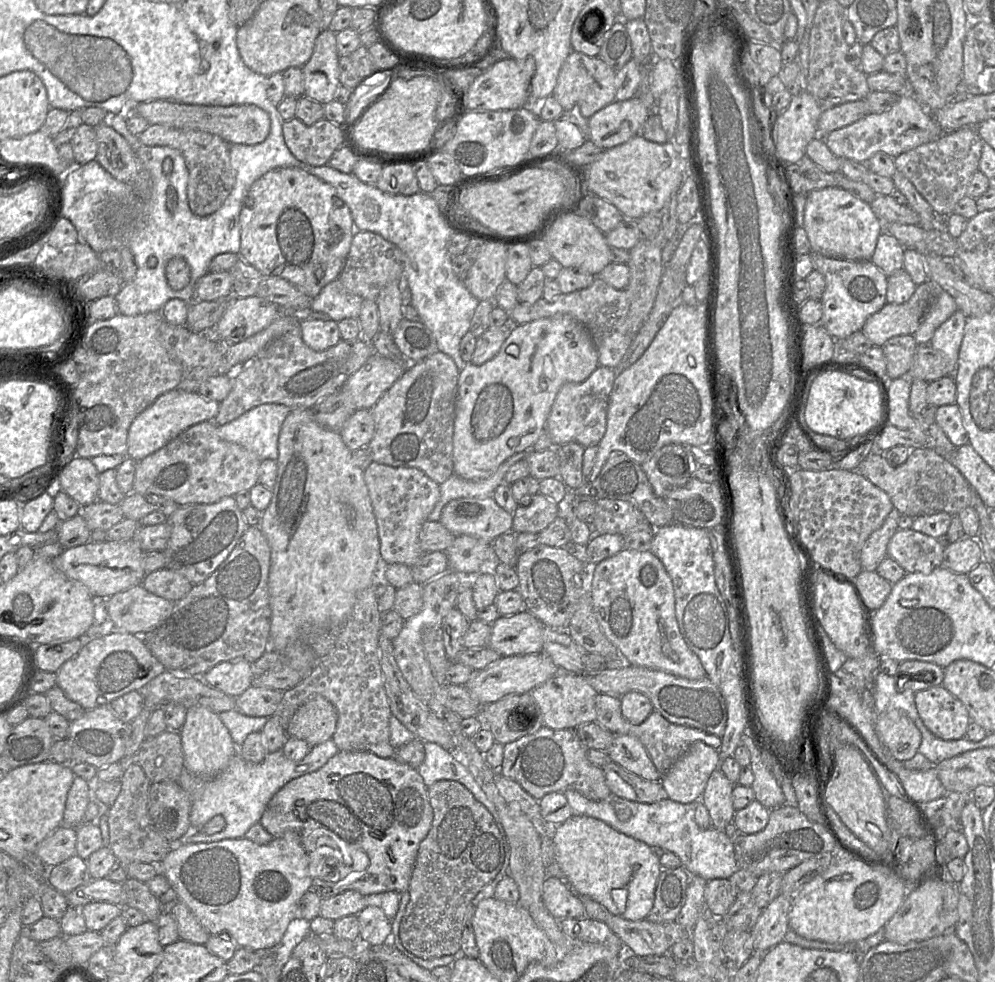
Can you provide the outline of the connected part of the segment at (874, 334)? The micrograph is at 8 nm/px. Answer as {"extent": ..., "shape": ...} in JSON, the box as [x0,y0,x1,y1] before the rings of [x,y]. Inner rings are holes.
{"extent":[862,280,936,347],"shape":[[[929,280],[919,284],[907,302],[886,303],[880,311],[871,315],[862,327],[862,333],[874,346],[880,347],[892,337],[913,335],[919,328],[936,291],[935,285]]]}

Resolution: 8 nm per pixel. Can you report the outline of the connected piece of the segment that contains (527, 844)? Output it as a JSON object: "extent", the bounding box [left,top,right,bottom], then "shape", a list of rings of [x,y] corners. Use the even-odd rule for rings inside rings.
{"extent":[479,782,581,953],"shape":[[[493,782],[479,785],[487,795],[488,799],[494,804],[499,819],[508,836],[511,855],[507,876],[510,876],[518,886],[518,904],[529,912],[533,920],[556,946],[559,953],[567,953],[581,940],[575,940],[567,936],[559,926],[560,920],[555,919],[544,906],[542,899],[542,885],[545,880],[545,867],[541,855],[541,837],[543,830],[516,805],[507,802],[499,794]]]}

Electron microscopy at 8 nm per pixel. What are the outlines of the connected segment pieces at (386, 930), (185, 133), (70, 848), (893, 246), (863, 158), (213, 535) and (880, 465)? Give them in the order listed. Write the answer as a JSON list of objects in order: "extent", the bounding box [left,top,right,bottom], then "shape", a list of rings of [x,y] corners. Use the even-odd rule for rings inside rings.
[{"extent":[358,906,393,945],"shape":[[[366,906],[358,914],[359,938],[369,945],[381,945],[393,939],[391,920],[376,906]]]},{"extent":[138,124,235,216],"shape":[[[150,124],[138,135],[147,146],[170,146],[178,149],[188,169],[187,197],[191,211],[206,216],[217,211],[230,194],[235,174],[230,164],[229,144],[220,136],[201,130],[183,130],[163,124]]]},{"extent":[36,825,77,867],"shape":[[[61,825],[38,845],[36,854],[53,867],[77,855],[76,842],[76,828]]]},{"extent":[870,232,905,277],"shape":[[[883,232],[878,237],[870,261],[889,277],[903,268],[904,250],[905,248],[895,237],[888,232]]]},{"extent":[818,90,943,163],"shape":[[[907,90],[900,93],[898,102],[890,110],[882,113],[868,114],[867,116],[850,125],[836,129],[827,135],[818,136],[824,136],[825,144],[838,158],[847,158],[859,163],[863,163],[869,160],[877,152],[884,152],[895,158],[898,155],[914,149],[922,144],[934,141],[943,134],[943,131],[934,119],[933,114],[925,109],[925,107],[916,99],[910,90]]]},{"extent":[166,496,249,585],"shape":[[[227,496],[215,503],[179,505],[166,522],[171,526],[171,535],[166,548],[167,568],[185,576],[193,585],[206,580],[218,566],[229,556],[239,538],[249,527],[243,511],[238,507],[235,496]]]},{"extent":[851,447,978,518],"shape":[[[928,447],[913,448],[907,460],[899,466],[891,466],[884,457],[884,452],[872,452],[856,470],[851,471],[857,471],[883,490],[901,515],[913,518],[937,512],[957,516],[966,507],[974,508],[978,497],[961,472],[934,449]]]}]

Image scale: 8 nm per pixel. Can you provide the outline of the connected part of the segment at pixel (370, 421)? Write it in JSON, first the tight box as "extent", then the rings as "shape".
{"extent":[340,409,375,450],"shape":[[[370,409],[356,410],[340,430],[345,445],[351,450],[366,447],[375,433],[375,422]]]}

